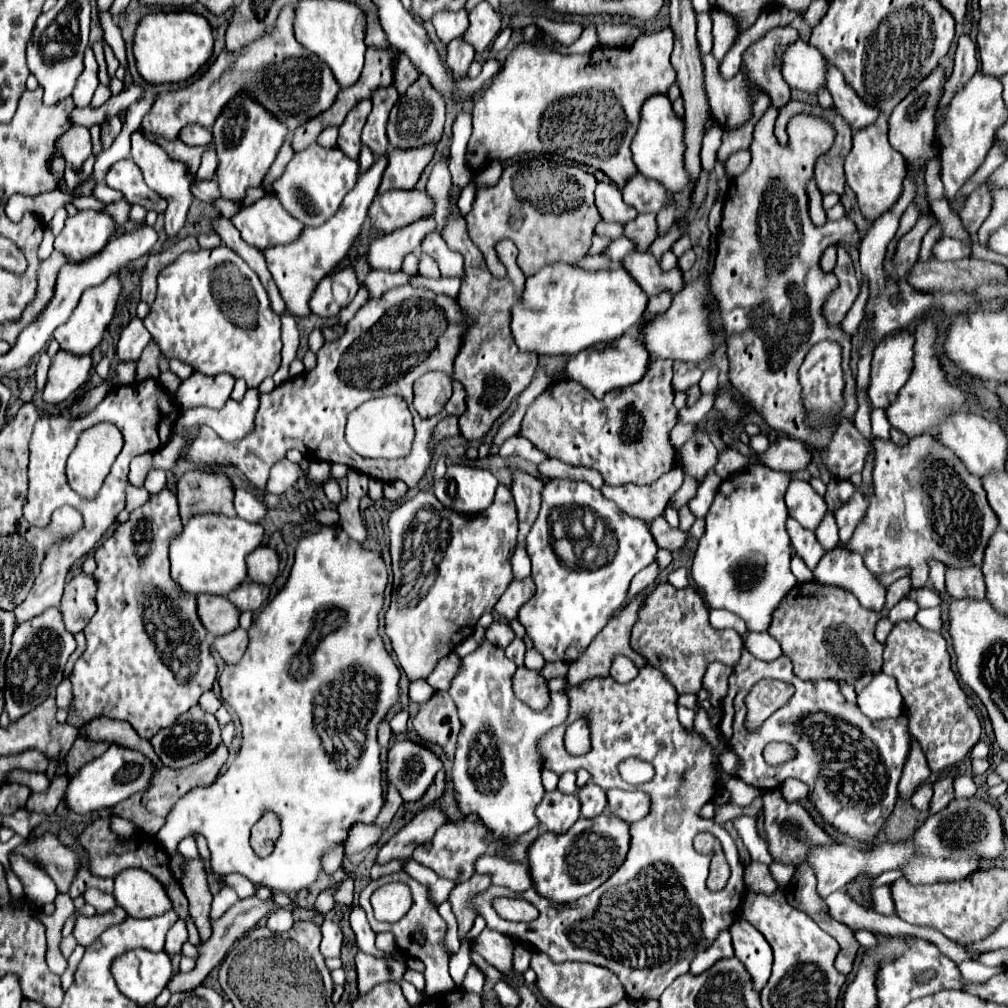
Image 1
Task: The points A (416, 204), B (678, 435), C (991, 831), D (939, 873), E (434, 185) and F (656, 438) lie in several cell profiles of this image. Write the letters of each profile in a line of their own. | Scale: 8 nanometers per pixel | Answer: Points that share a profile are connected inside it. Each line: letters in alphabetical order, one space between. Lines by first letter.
A
B
C D
E
F

